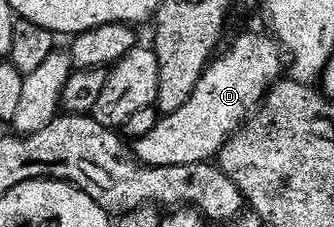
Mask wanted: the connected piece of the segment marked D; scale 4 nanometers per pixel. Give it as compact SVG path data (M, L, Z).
M261 33L242 34L230 47L227 45L206 67L188 104L159 117L148 136L133 139L134 156L142 165L183 166L217 159L224 144L262 105L271 86L283 77L284 51L269 33Z

